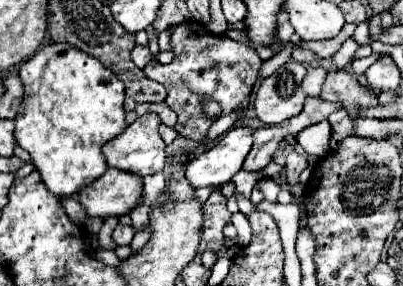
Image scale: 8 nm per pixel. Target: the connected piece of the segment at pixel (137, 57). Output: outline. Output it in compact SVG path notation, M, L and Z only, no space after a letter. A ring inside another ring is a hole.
M134 46L132 48L132 62L138 66L138 68L144 68L150 60L152 60L152 54L148 48L140 48L140 46Z

